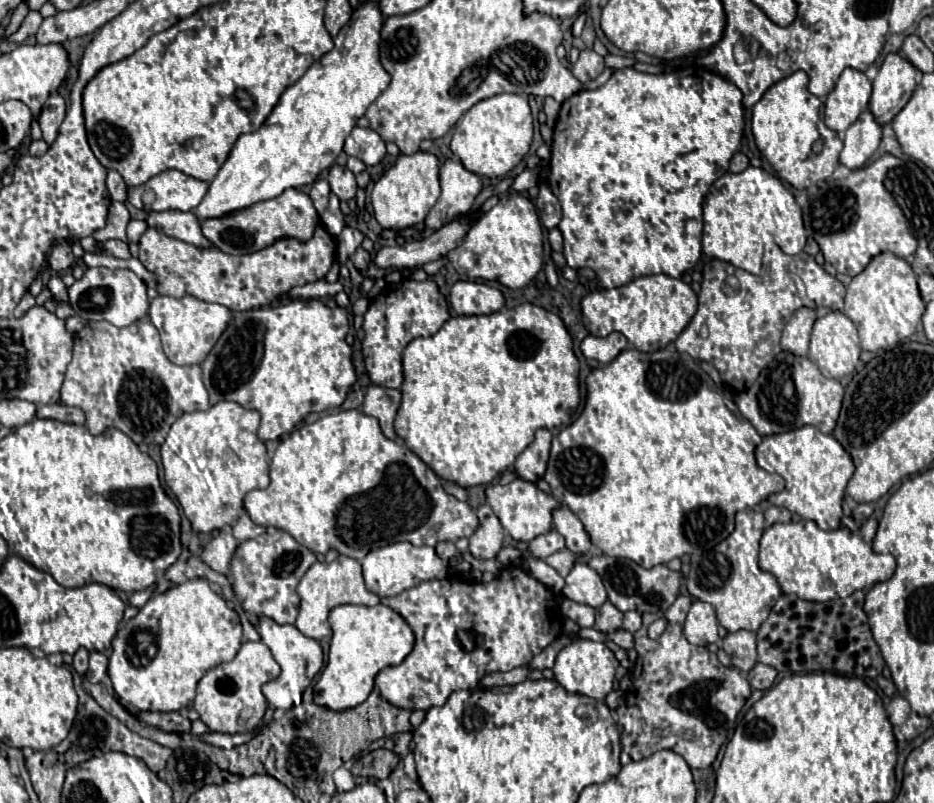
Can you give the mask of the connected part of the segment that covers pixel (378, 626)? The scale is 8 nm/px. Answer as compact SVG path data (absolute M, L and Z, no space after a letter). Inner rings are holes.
M343 604L331 610L329 624L333 628L327 666L315 684L315 702L331 710L347 710L365 702L373 690L375 676L387 668L397 666L415 646L415 634L411 626L393 608L379 606L355 606Z

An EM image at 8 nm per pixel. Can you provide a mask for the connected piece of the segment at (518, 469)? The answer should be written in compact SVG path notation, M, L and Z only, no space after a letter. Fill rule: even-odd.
M537 430L533 444L529 444L515 460L515 474L527 482L539 482L547 470L551 450L551 432Z

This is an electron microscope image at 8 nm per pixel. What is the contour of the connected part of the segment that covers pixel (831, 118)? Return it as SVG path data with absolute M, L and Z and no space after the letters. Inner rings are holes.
M847 68L835 90L827 96L825 102L825 124L843 134L867 108L871 98L871 82L865 78L863 72Z

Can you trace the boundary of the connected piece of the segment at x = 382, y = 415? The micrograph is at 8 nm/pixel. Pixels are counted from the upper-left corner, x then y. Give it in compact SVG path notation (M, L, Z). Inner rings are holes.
M369 386L367 394L365 394L365 402L363 402L363 412L369 416L375 416L379 420L381 430L389 440L403 444L403 440L395 434L395 428L393 428L393 420L395 420L399 406L401 406L399 390L391 390L391 388L383 388L383 386Z

